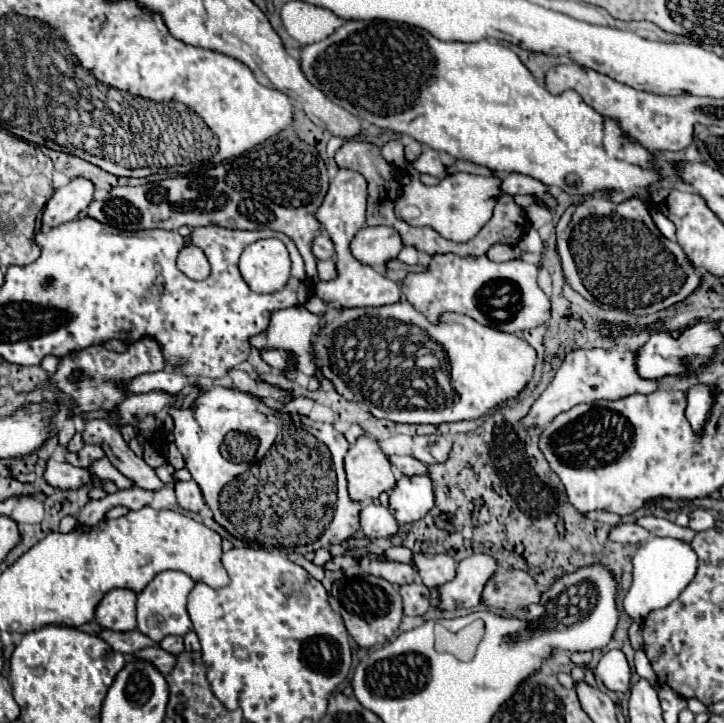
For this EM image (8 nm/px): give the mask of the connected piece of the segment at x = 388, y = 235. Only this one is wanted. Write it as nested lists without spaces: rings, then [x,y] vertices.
[[[364,226],[350,242],[352,256],[366,266],[380,268],[386,260],[394,260],[402,250],[398,232],[390,226]]]

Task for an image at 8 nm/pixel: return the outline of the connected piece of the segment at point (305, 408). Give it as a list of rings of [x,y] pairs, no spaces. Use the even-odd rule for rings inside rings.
[[[300,396],[300,398],[292,400],[292,402],[288,402],[286,406],[280,406],[280,412],[288,412],[288,414],[294,414],[294,412],[298,412],[298,414],[308,414],[314,404],[316,404],[316,402],[314,402],[312,398]]]

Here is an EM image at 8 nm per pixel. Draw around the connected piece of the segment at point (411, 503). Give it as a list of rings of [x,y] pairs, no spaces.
[[[424,474],[400,476],[390,492],[390,512],[402,524],[420,520],[434,506],[432,482]]]

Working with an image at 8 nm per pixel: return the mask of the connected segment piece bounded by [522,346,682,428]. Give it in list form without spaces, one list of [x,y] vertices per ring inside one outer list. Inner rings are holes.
[[[626,346],[624,350],[612,348],[590,348],[590,350],[574,350],[566,354],[566,360],[558,368],[554,380],[548,384],[548,388],[542,392],[542,396],[534,402],[530,414],[522,420],[524,426],[540,426],[546,428],[550,420],[554,420],[558,414],[578,406],[578,404],[590,404],[594,400],[622,400],[626,396],[634,394],[652,394],[662,386],[674,386],[682,380],[682,376],[662,376],[662,380],[644,380],[638,376],[636,368],[638,360],[638,348]]]

